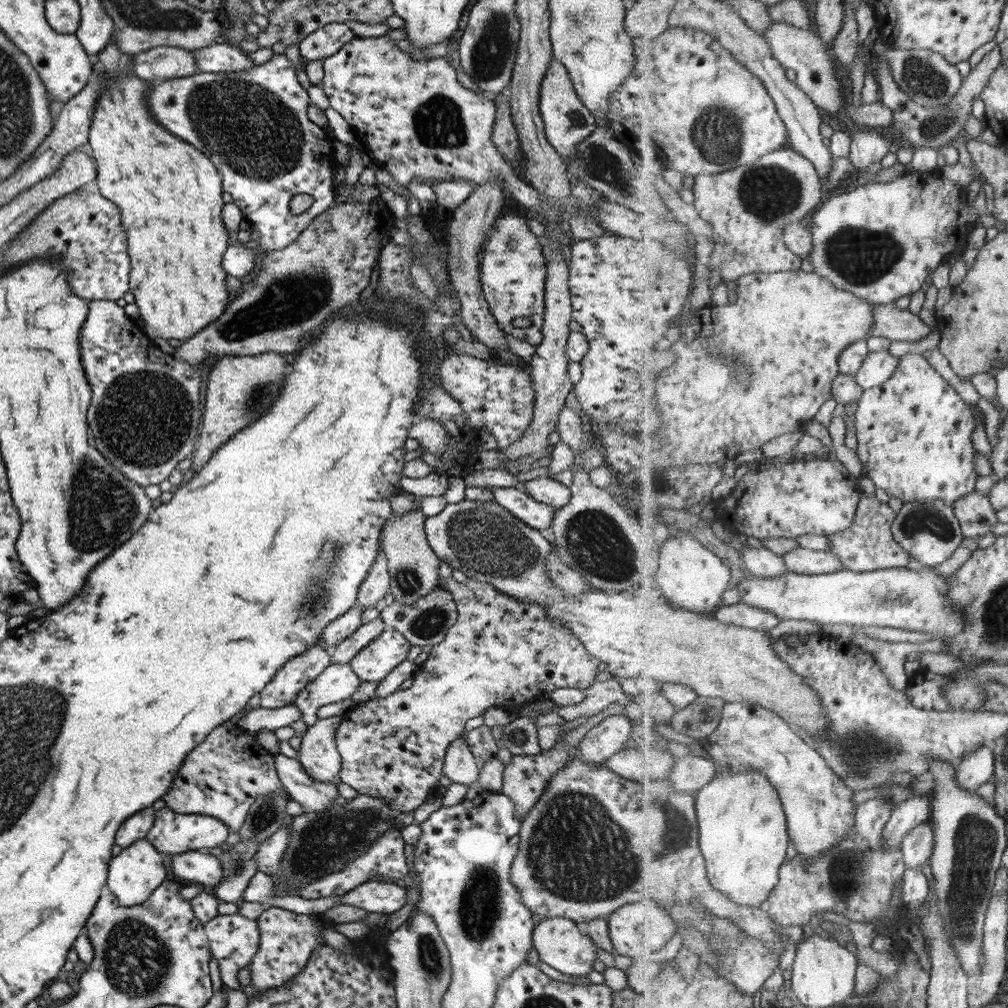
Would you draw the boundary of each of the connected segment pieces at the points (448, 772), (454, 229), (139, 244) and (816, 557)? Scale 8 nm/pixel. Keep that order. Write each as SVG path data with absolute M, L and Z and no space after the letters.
M461 735L451 742L445 752L442 774L450 782L470 785L478 780L479 762L472 756L471 751L465 748Z
M489 181L480 184L471 191L467 197L453 212L446 228L448 238L449 259L447 259L446 272L448 273L451 288L456 292L460 302L458 312L459 320L469 330L470 334L487 346L491 352L509 352L507 343L503 339L503 333L496 325L493 316L487 309L487 303L481 295L481 285L479 285L479 262L481 262L481 245L485 240L488 230L494 220L500 214L503 200L507 193L502 191L502 184L499 181Z
M113 42L92 59L93 73L106 76L106 83L92 106L87 142L96 162L99 194L117 204L121 226L125 228L130 263L128 292L133 295L139 310L141 328L150 339L184 341L215 322L230 301L226 288L227 275L221 267L229 240L228 230L220 217L224 205L221 199L222 174L208 156L166 131L155 120L146 103L146 94L153 82L141 80L130 68L132 55L118 51Z
M799 547L782 557L789 571L804 575L829 574L845 569L841 559L831 550L816 551Z

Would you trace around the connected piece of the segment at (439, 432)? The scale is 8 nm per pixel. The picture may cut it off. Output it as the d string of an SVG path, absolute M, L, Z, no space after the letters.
M432 418L416 420L406 433L409 438L416 440L420 447L434 455L442 456L448 449L448 436L444 428Z

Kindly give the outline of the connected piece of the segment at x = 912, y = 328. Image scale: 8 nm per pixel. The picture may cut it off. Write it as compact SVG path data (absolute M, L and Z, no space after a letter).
M895 303L891 306L876 305L875 306L875 324L869 332L869 338L873 336L890 338L892 341L905 341L905 342L917 342L921 338L925 338L927 334L931 334L933 327L929 327L925 321L923 321L919 315L912 314L910 310L900 310Z

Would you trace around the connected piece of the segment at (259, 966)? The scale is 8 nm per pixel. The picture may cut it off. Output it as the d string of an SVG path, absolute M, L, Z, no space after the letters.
M269 907L256 918L258 949L251 957L246 969L250 974L253 988L274 989L287 984L297 972L301 971L314 948L324 946L319 936L321 929L335 930L335 923L322 920L321 913L297 914L288 910Z

